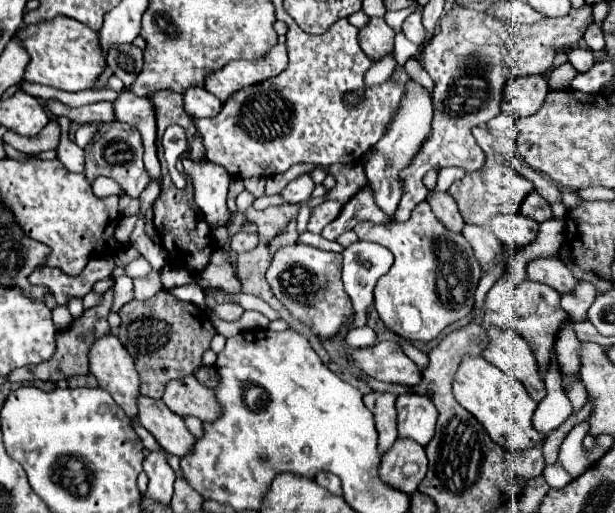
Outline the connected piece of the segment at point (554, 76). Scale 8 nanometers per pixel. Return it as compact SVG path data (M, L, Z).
M564 63L564 65L558 65L550 71L548 83L552 89L564 89L564 87L570 87L572 77L576 77L576 75L578 75L578 71L570 63Z

